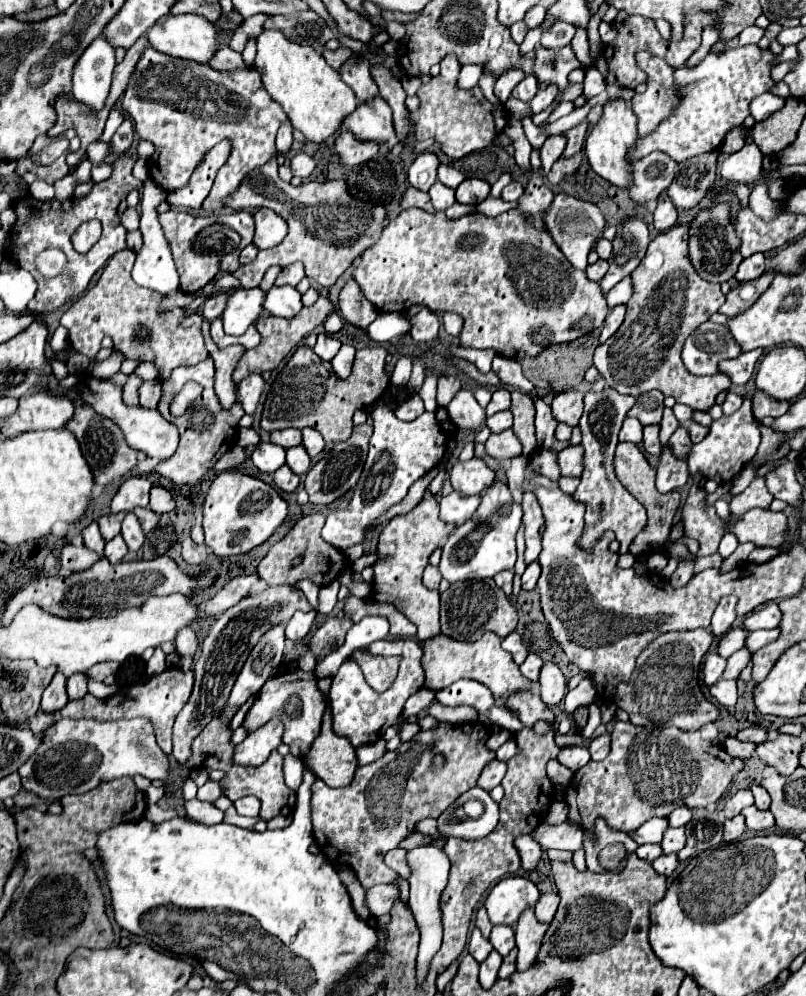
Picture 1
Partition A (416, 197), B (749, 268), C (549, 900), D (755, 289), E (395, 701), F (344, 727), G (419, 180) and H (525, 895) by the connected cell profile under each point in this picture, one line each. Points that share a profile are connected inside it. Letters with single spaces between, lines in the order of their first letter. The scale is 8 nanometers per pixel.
A
B
C
D
E F
G
H

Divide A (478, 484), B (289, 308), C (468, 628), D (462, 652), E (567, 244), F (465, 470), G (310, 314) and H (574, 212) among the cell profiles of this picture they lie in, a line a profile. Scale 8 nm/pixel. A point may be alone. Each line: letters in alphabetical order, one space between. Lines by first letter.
A F
B
C
D
E H
G

